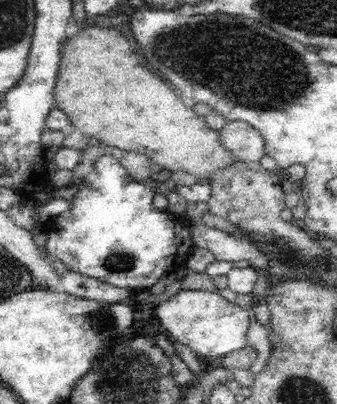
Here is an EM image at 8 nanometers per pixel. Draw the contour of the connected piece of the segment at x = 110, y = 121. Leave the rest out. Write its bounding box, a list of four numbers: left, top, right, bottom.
[54,26,237,182]

